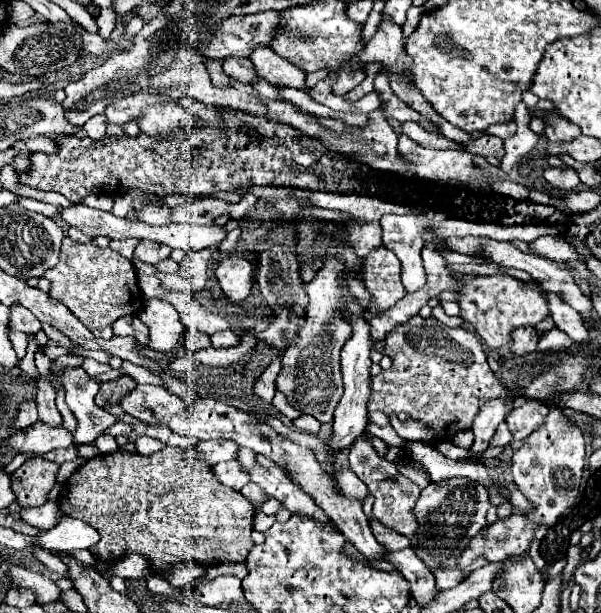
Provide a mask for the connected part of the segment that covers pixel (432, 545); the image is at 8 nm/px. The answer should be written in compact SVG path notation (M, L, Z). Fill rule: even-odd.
M465 477L445 479L439 483L429 483L413 507L417 519L417 557L435 573L437 569L451 569L459 565L461 549L481 531L485 525L485 515L489 509L489 495L479 483L469 483ZM453 499L453 503L449 503Z

